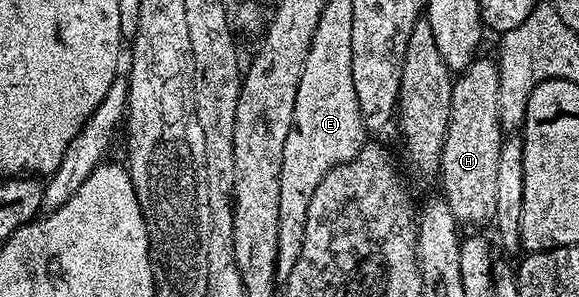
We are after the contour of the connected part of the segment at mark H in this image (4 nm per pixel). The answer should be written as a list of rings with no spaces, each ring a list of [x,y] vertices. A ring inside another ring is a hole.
[[[477,55],[469,68],[465,68],[452,82],[452,101],[450,102],[450,122],[440,155],[438,181],[444,187],[442,198],[450,206],[457,225],[484,224],[495,218],[495,198],[497,197],[497,169],[499,152],[505,140],[505,131],[500,127],[498,110],[498,66],[493,57]]]

